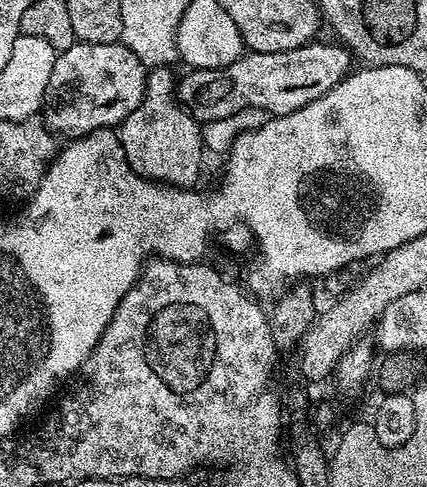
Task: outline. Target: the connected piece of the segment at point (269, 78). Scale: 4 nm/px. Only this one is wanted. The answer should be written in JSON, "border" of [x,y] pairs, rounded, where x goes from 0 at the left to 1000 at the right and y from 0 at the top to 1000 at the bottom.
{"border":[[[728,86],[672,107],[578,105],[553,127],[522,140],[457,140],[412,172],[412,197],[464,251],[508,251],[578,226],[632,230],[635,240],[670,238],[740,201],[768,193],[810,160],[824,115],[799,88]]]}

